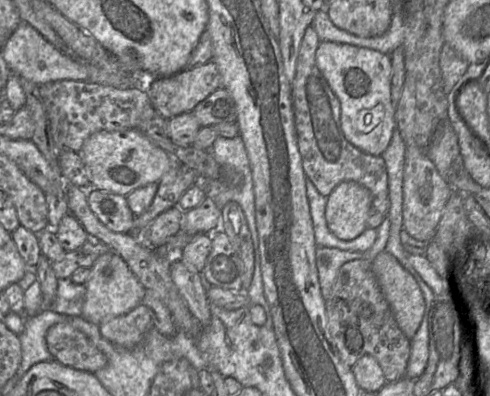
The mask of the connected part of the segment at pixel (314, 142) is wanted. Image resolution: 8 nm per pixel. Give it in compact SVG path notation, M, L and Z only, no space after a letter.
M310 25L302 38L291 83L294 121L298 149L306 178L313 182L320 194L328 197L344 181L355 181L365 186L375 197L388 193L388 175L384 159L356 148L344 136L340 123L340 102L316 63L320 39Z

